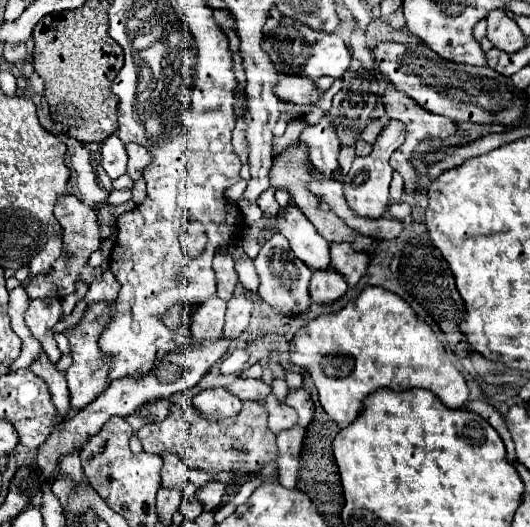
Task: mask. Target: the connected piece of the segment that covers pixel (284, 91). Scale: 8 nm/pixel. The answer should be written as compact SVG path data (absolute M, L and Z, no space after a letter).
M279 76L275 94L281 100L295 104L317 104L323 92L315 86L315 80L303 80L303 76Z

